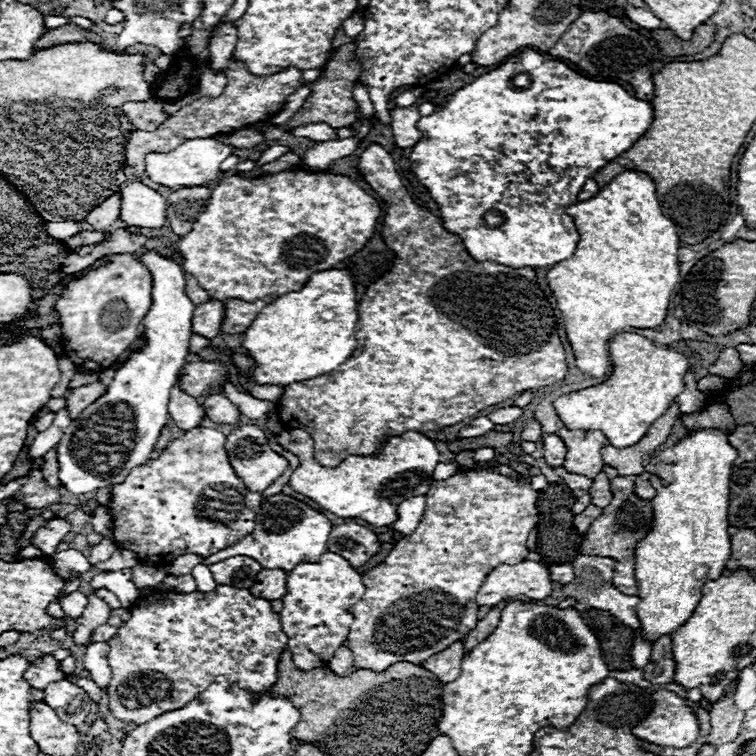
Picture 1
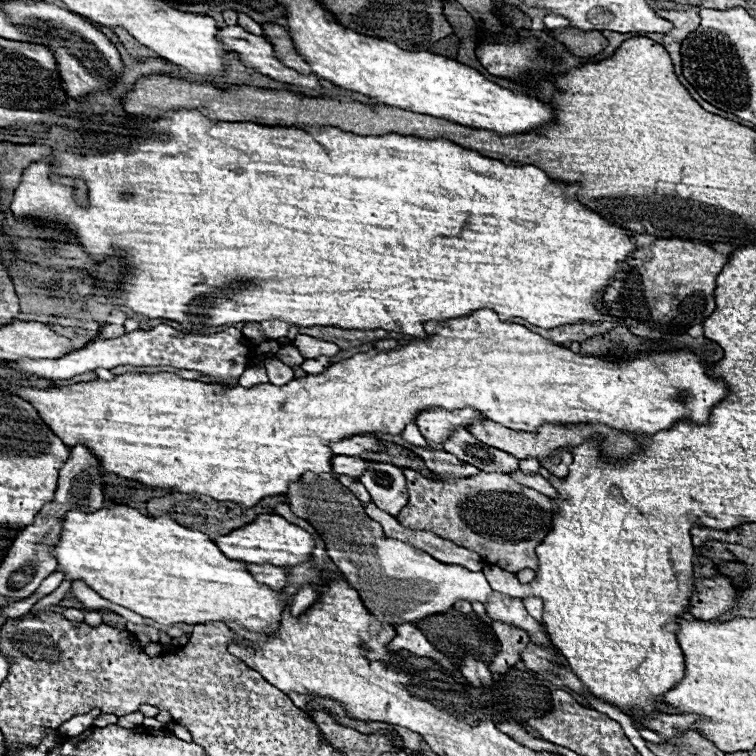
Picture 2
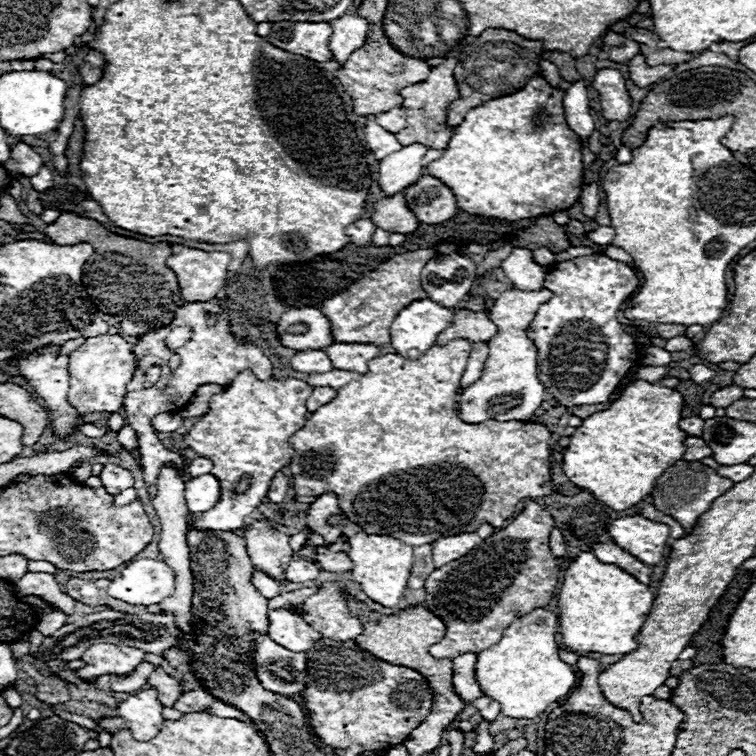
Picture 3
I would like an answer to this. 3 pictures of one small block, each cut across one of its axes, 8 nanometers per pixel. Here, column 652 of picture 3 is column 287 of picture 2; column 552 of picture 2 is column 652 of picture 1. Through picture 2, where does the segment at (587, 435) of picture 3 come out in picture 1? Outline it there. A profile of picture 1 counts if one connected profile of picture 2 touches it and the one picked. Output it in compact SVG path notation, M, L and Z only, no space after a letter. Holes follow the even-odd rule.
M616 334L610 340L612 374L606 382L564 394L554 400L554 410L568 430L600 430L614 448L634 446L684 390L688 358L680 352L656 346L640 334Z

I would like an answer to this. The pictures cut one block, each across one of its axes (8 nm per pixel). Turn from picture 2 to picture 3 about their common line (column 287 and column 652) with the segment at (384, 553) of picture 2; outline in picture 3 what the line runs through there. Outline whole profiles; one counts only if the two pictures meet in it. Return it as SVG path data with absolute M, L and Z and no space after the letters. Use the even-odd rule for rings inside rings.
M678 460L672 468L668 468L668 472L664 472L660 476L660 480L656 480L656 490L652 492L652 500L654 506L670 516L674 516L686 532L690 532L700 514L704 514L710 506L712 500L716 500L718 496L722 496L726 490L730 490L734 486L732 480L720 476L714 468L702 464L702 462L686 462L686 460Z

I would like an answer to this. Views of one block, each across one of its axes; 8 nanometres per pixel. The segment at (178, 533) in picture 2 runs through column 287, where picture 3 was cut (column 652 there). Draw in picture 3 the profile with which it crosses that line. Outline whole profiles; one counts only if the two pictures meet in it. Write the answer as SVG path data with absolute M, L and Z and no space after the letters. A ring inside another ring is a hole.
M581 551L566 568L558 594L562 644L572 652L630 654L638 648L636 636L652 610L654 598L654 592L632 574L624 572L616 564L600 562L590 551Z

